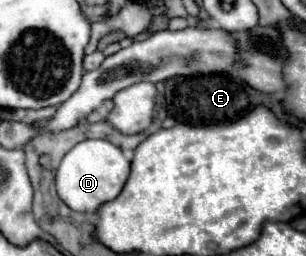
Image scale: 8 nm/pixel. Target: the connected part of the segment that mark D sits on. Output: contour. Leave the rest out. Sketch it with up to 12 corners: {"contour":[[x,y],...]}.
{"contour":[[84,140],[60,162],[56,188],[76,212],[114,200],[130,162],[108,140]]}

